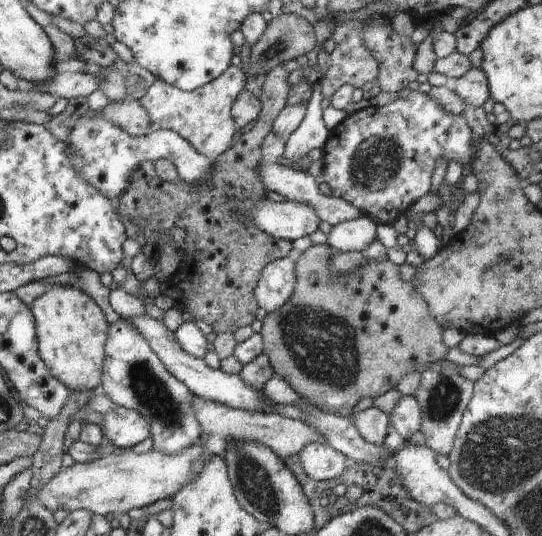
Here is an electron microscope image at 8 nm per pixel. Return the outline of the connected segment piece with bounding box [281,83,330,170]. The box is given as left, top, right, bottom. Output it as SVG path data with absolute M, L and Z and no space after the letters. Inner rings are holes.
M314 83L313 95L307 104L307 111L304 115L301 125L287 138L285 142L285 151L281 160L281 163L286 165L288 168L297 170L297 165L301 164L301 160L304 159L312 149L322 149L323 144L328 138L330 130L324 125L322 120L323 106L321 105L324 100L324 95L321 92L321 85Z

